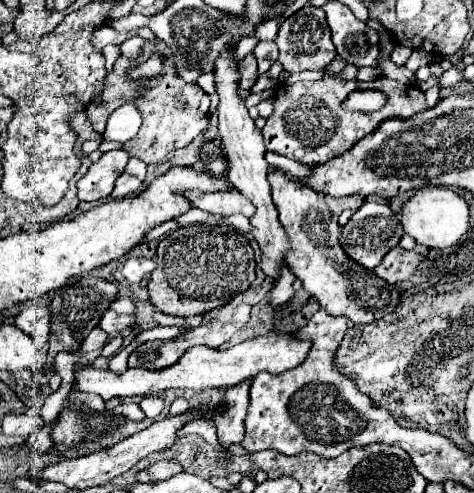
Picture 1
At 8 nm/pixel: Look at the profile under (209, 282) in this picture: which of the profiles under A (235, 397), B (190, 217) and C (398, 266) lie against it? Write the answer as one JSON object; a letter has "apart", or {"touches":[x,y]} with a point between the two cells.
{"A":"apart","B":{"touches":[193,224]},"C":"apart"}

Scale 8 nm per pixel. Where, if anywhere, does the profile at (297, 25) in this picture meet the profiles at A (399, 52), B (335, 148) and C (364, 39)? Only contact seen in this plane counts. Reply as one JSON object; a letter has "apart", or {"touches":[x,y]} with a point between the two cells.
{"A":"apart","B":{"touches":[330,63]},"C":{"touches":[329,29]}}

